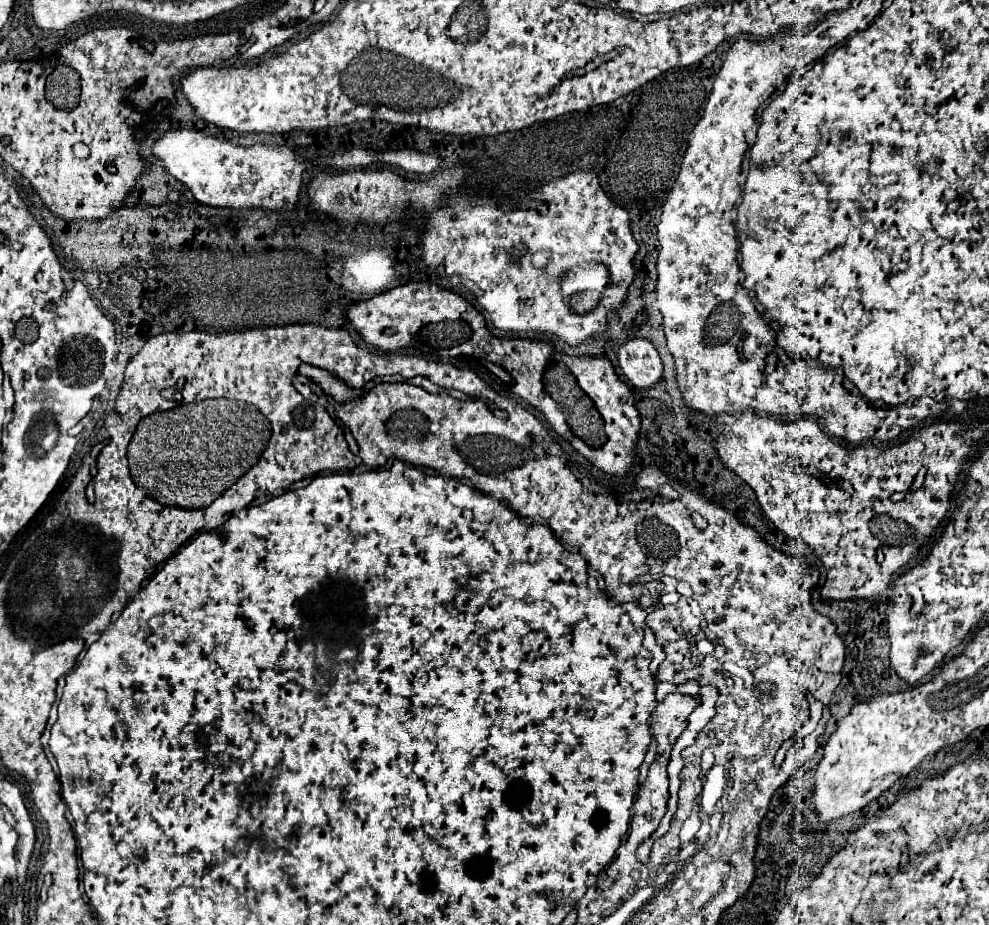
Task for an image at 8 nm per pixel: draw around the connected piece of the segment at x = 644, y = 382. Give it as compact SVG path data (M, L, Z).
M634 338L620 346L618 366L634 388L650 388L662 376L662 360L650 340Z

